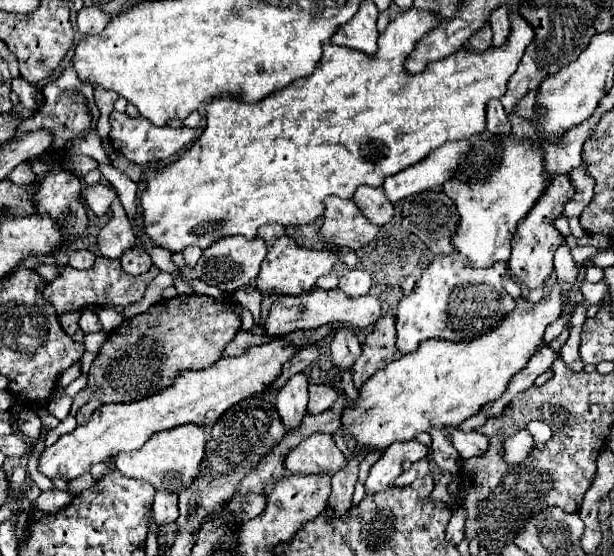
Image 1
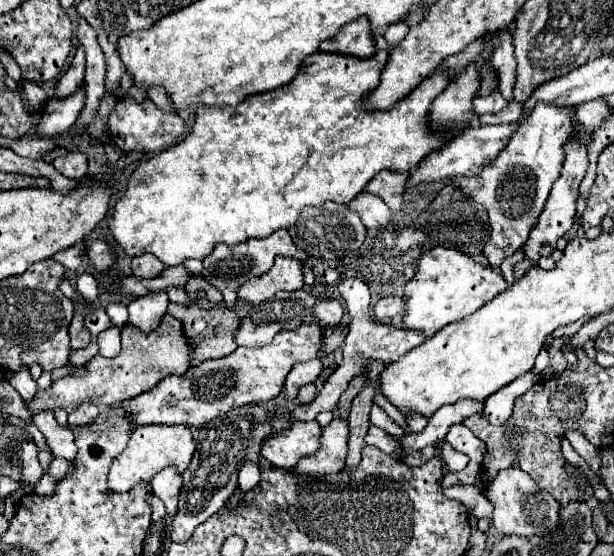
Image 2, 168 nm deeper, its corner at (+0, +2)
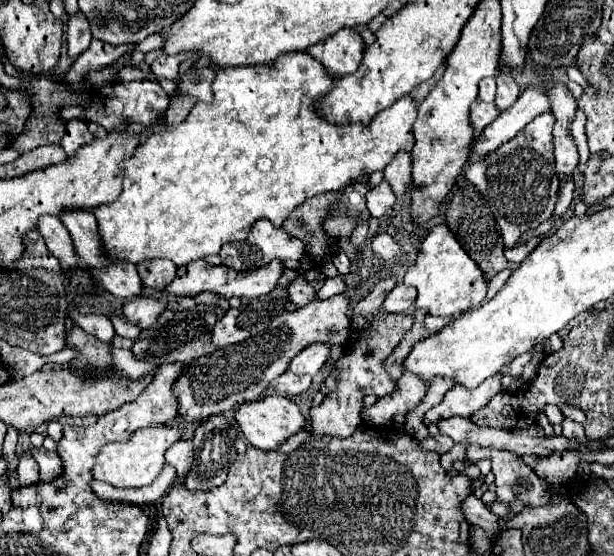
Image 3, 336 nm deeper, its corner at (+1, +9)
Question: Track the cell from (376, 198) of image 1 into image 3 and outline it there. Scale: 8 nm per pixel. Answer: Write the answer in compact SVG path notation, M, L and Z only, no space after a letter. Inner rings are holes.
M399 151L393 157L393 161L387 163L387 167L383 169L383 175L397 197L405 195L411 187L411 155L405 151Z

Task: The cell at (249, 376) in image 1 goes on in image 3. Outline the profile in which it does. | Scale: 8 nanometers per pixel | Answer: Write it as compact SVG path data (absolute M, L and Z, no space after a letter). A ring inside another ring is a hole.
M333 295L325 301L317 301L317 303L309 303L305 307L299 307L297 311L289 313L281 313L279 317L275 317L271 321L271 325L257 333L253 339L247 339L243 343L237 345L229 345L229 347L221 347L211 355L205 355L201 359L195 359L193 363L185 365L185 369L181 371L179 379L175 381L173 389L177 389L177 405L179 405L179 417L189 421L189 423L201 423L203 419L217 415L217 413L225 413L233 407L239 407L243 403L251 403L263 397L265 389L269 387L269 383L283 375L291 363L291 359L303 351L305 347L313 345L313 343L325 343L329 347L345 347L349 341L349 297L347 295Z

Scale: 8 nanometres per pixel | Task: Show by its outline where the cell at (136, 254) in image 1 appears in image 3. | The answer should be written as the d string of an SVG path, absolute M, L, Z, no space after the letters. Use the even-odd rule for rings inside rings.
M147 259L137 265L137 271L147 287L161 291L167 283L173 281L177 267L169 259Z

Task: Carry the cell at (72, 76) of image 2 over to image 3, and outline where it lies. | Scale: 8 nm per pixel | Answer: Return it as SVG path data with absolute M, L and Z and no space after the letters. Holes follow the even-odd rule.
M79 13L69 19L67 35L69 35L69 57L77 59L91 45L91 39L93 39L85 15Z

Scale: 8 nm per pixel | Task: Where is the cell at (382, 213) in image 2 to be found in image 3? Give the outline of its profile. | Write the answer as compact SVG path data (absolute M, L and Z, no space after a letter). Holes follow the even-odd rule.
M381 181L377 187L373 187L373 191L369 191L369 195L367 195L367 207L373 217L385 215L393 205L395 205L395 195L385 181Z

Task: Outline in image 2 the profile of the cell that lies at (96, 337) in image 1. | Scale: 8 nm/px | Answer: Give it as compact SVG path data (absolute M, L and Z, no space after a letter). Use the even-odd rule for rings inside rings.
M112 326L104 332L98 334L98 346L100 346L100 354L106 358L116 358L120 354L120 328Z

